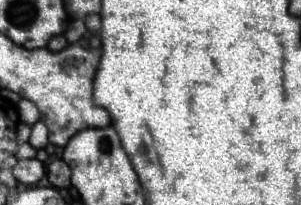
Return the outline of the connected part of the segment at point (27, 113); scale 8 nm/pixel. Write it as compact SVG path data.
M22 99L18 103L18 111L20 111L20 121L28 123L28 125L32 125L32 117L40 117L38 107L32 101L28 101L28 99Z

